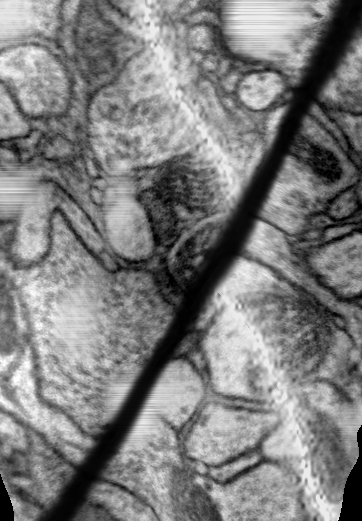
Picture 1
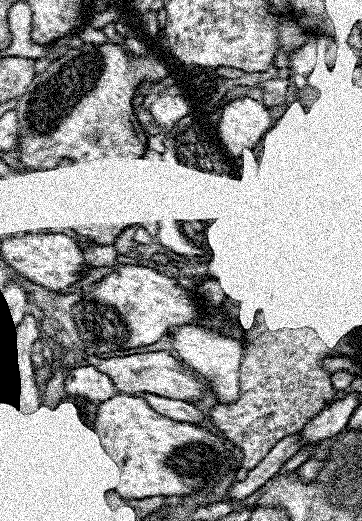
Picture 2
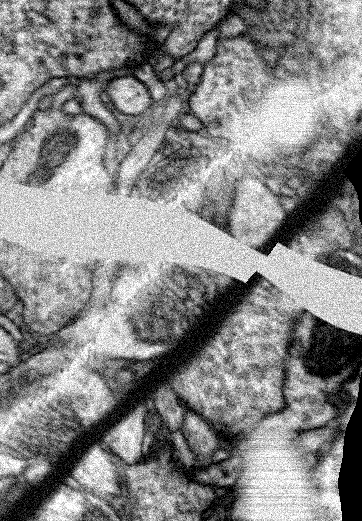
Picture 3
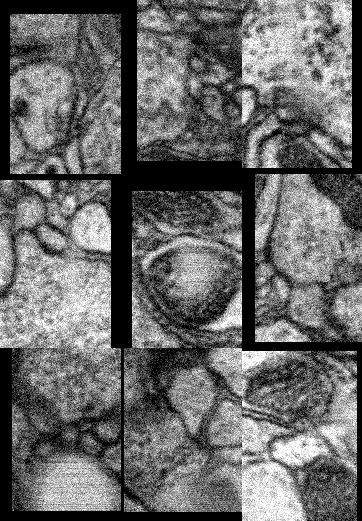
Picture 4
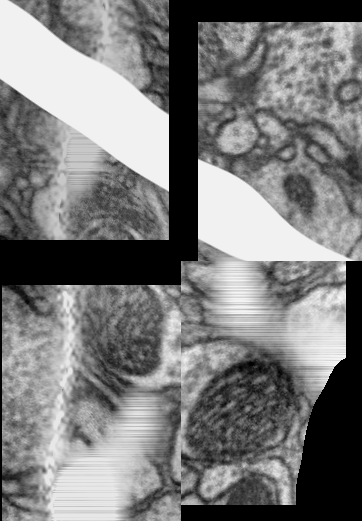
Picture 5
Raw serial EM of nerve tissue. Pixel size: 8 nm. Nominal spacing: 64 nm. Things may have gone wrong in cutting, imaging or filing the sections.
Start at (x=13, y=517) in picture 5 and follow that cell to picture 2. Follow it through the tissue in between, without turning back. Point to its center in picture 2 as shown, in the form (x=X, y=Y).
(x=341, y=379)

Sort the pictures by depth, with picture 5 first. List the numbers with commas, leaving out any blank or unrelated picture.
5, 3, 1, 4, 2

